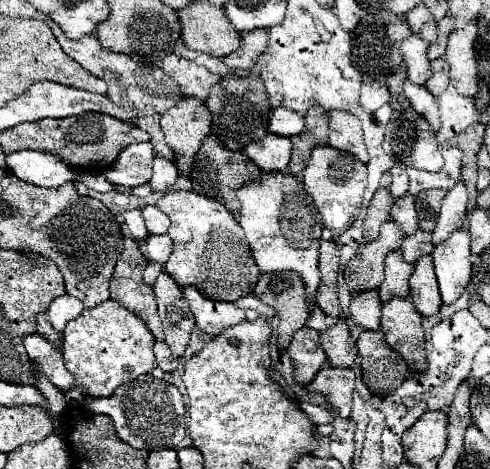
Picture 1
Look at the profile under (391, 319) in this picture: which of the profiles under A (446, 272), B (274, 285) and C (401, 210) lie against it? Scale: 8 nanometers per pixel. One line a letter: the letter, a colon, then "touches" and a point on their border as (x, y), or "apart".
A: apart
B: apart
C: apart

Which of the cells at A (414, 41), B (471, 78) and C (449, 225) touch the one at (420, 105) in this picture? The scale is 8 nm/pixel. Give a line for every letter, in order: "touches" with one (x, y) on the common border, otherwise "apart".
A: touches (417, 84)
B: apart
C: apart

